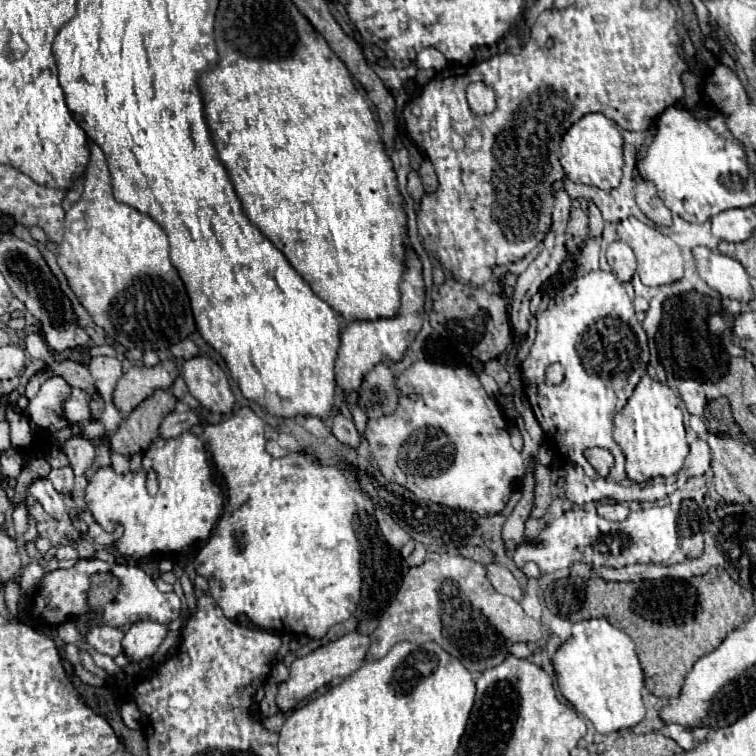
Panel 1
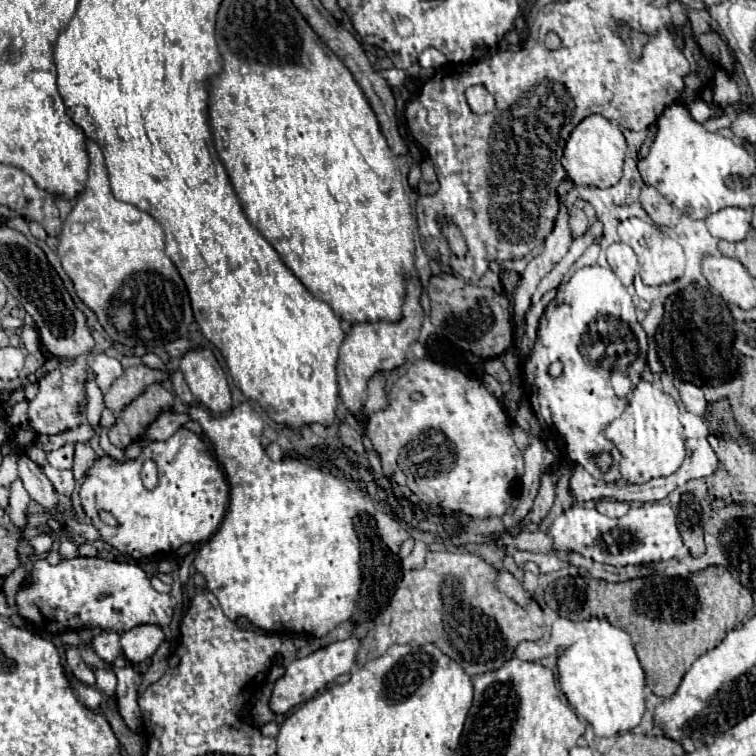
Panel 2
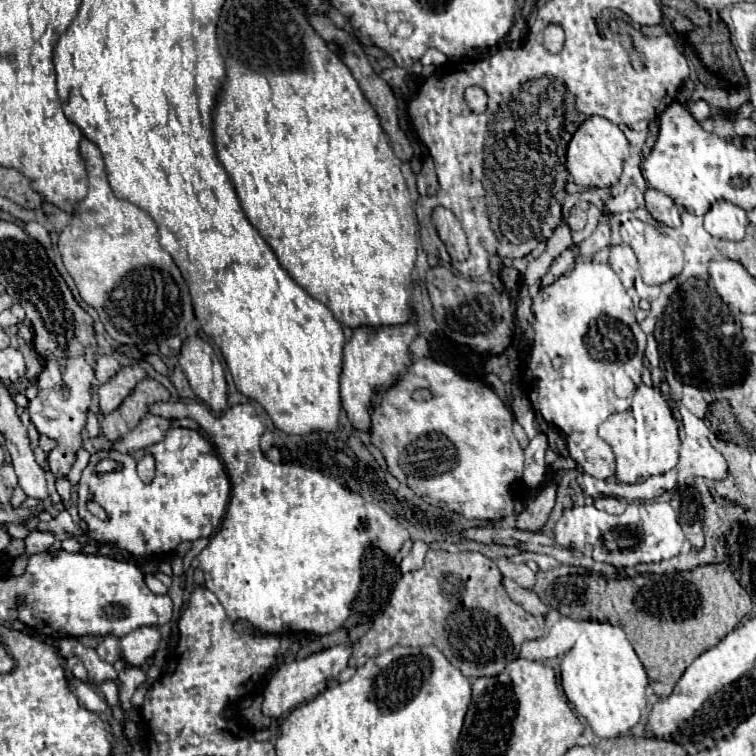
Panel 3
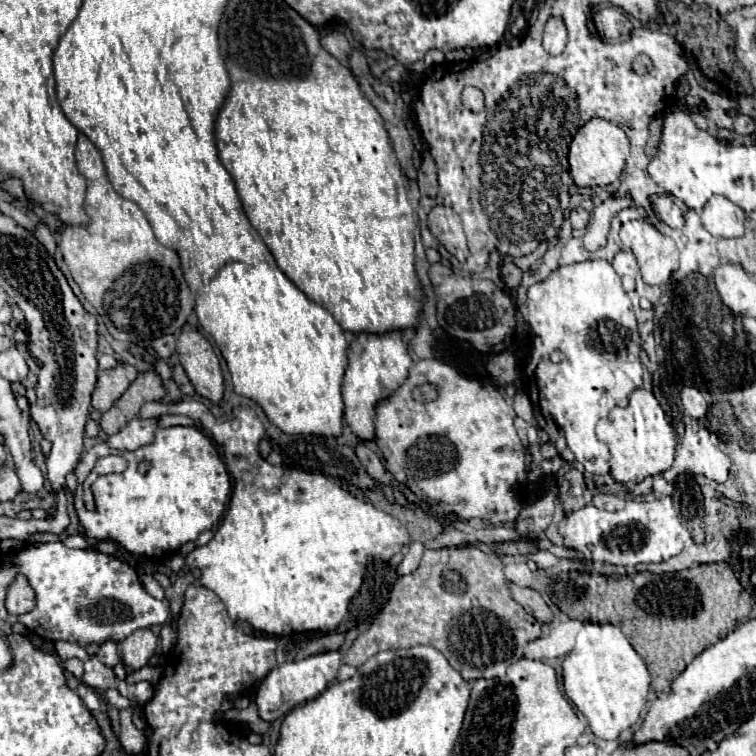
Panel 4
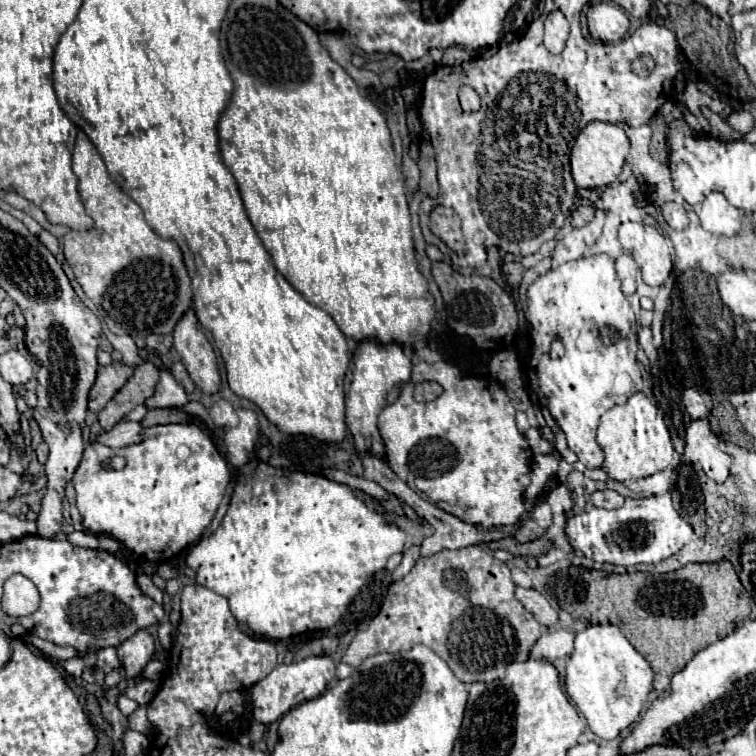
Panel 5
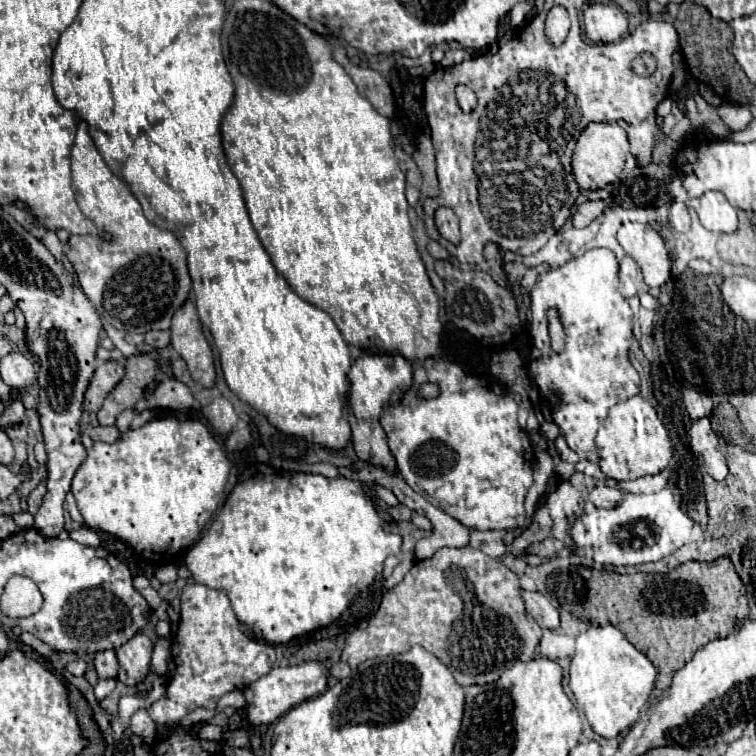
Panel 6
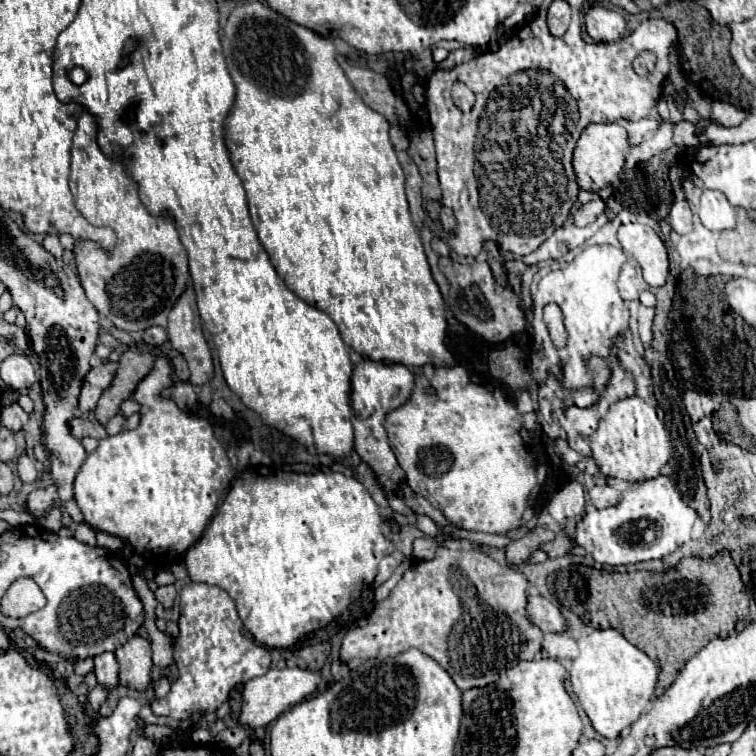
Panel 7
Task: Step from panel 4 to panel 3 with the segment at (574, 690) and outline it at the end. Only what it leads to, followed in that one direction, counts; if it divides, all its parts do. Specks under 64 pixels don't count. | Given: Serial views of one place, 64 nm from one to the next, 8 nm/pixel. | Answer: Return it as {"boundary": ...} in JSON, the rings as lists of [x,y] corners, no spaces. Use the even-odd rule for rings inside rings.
{"boundary":[[[586,622],[584,632],[560,662],[560,682],[566,698],[586,718],[598,738],[616,738],[634,728],[646,708],[646,670],[626,632],[610,622]]]}

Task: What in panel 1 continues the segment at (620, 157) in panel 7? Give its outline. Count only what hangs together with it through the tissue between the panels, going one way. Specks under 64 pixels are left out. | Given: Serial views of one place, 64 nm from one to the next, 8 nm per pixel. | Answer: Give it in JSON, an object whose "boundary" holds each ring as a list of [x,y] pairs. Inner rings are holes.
{"boundary":[[[600,112],[582,116],[562,136],[560,164],[566,172],[566,176],[576,184],[588,184],[588,186],[596,186],[602,190],[616,188],[620,184],[622,166],[624,166],[622,136],[620,136],[616,122],[612,122],[608,116],[604,116]]]}

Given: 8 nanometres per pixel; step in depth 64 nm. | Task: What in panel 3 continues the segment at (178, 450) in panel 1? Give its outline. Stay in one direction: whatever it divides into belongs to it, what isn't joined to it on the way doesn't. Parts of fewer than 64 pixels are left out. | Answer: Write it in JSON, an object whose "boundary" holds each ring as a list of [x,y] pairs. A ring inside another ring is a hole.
{"boundary":[[[170,428],[162,442],[138,450],[136,454],[120,454],[116,450],[92,454],[90,464],[82,472],[78,496],[78,514],[88,524],[88,536],[102,544],[114,544],[140,558],[172,552],[182,542],[210,538],[224,518],[230,498],[230,482],[208,440],[196,430]],[[144,454],[152,454],[156,460],[156,476],[150,484],[140,482],[136,474],[136,462]],[[104,458],[120,462],[122,468],[98,474],[96,464]],[[90,500],[98,502],[108,512],[108,520],[90,514],[86,506]]]}

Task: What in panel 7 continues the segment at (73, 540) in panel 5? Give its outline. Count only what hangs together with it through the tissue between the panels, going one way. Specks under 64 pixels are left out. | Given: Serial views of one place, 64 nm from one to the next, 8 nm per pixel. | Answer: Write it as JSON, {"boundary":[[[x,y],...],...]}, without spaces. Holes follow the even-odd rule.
{"boundary":[[[78,524],[76,532],[74,532],[74,538],[88,544],[88,546],[94,546],[96,544],[96,532],[88,526],[88,524]]]}

